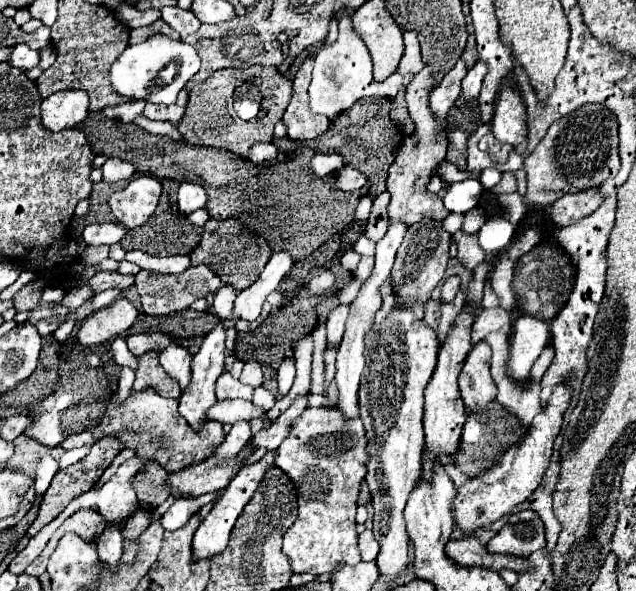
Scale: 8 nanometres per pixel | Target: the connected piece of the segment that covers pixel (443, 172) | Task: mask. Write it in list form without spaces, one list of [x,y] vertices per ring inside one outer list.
[[[445,165],[445,167],[441,167],[439,169],[439,175],[451,185],[451,183],[455,183],[455,181],[465,181],[465,179],[469,179],[469,177],[475,177],[475,179],[479,179],[481,177],[481,171],[459,171],[459,169],[455,169],[455,165]]]

